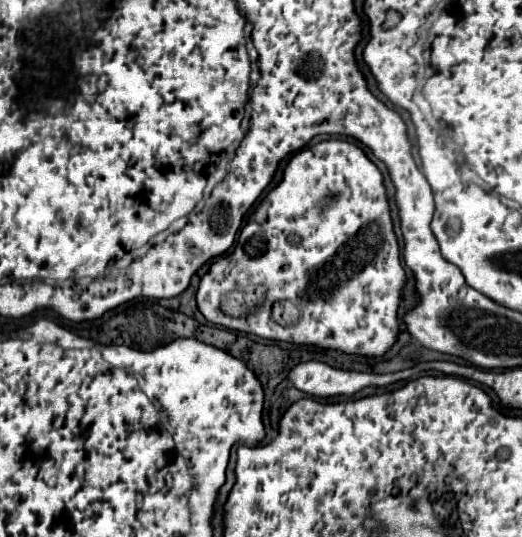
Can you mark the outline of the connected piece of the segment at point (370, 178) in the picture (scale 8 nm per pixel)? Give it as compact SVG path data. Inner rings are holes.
M329 139L301 149L287 161L281 181L267 193L267 197L247 219L233 253L213 261L209 271L203 275L197 289L197 305L207 321L227 329L253 333L261 339L315 345L325 351L335 349L347 355L377 359L383 357L397 341L397 313L401 307L405 281L407 277L399 259L399 241L393 231L383 173L355 143ZM247 285L267 285L267 293L259 309L245 317L221 313L221 297ZM283 299L289 299L301 311L301 319L293 327L281 327L271 319L271 305Z

